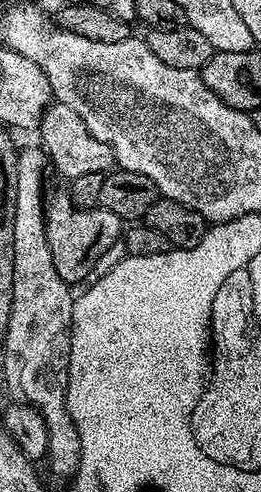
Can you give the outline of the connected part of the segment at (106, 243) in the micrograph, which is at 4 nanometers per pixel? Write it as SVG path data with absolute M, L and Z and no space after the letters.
M68 192L48 194L45 203L45 235L47 237L47 247L51 253L51 263L55 265L55 271L59 273L59 279L70 283L81 281L97 265L97 260L112 247L120 242L123 237L123 222L119 215L103 208L96 209L76 209Z

